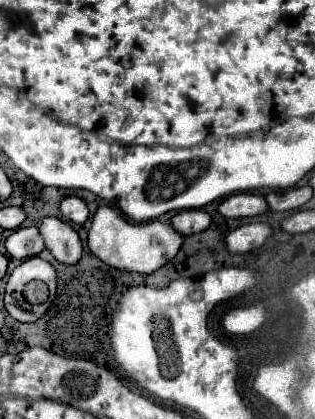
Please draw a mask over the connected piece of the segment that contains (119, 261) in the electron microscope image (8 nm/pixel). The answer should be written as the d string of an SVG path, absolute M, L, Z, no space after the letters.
M100 206L92 218L92 226L88 232L88 248L90 252L100 258L104 264L116 270L128 270L136 274L152 274L162 268L168 260L172 260L182 246L182 236L164 222L146 222L134 224L128 222L118 210L110 206Z

